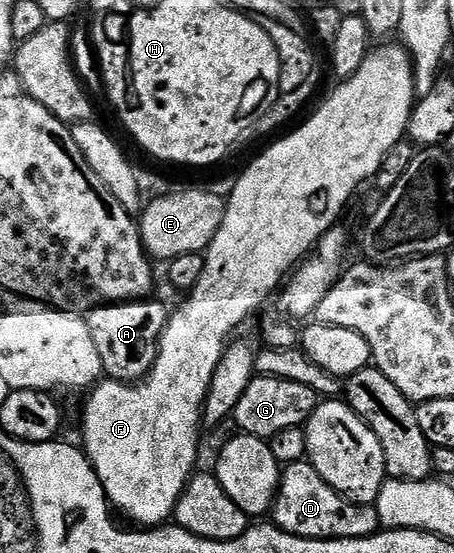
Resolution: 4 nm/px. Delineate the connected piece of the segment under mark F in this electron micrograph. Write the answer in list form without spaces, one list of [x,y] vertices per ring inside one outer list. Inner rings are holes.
[[[383,42],[383,44],[378,48],[378,46],[372,47],[370,51],[367,53],[367,57],[363,62],[361,62],[361,66],[357,71],[351,76],[346,77],[342,82],[339,82],[339,85],[336,86],[335,89],[331,92],[331,97],[328,98],[327,101],[324,102],[323,105],[320,106],[319,109],[316,110],[315,113],[312,114],[311,117],[308,118],[307,121],[304,122],[303,125],[300,126],[299,129],[296,130],[292,136],[287,136],[284,140],[279,140],[276,142],[272,148],[267,148],[263,153],[260,154],[259,157],[256,158],[255,161],[252,162],[251,165],[248,166],[247,169],[244,170],[243,173],[239,176],[239,181],[235,184],[235,189],[231,192],[231,197],[228,195],[225,200],[225,207],[223,209],[223,221],[221,222],[221,226],[217,230],[217,234],[213,238],[213,242],[206,250],[206,258],[205,262],[205,274],[201,274],[201,282],[197,282],[197,286],[189,295],[186,297],[187,300],[183,305],[180,306],[179,309],[172,311],[170,313],[169,319],[167,321],[167,325],[165,326],[165,330],[163,331],[163,336],[159,339],[159,353],[157,354],[157,358],[155,359],[155,364],[151,368],[151,371],[147,373],[145,379],[142,382],[124,382],[122,380],[113,380],[110,378],[103,378],[98,381],[90,389],[89,394],[91,397],[87,400],[87,405],[83,408],[83,444],[81,443],[82,451],[85,453],[88,461],[95,468],[95,473],[97,474],[97,478],[101,482],[101,486],[103,487],[103,494],[107,497],[110,507],[114,509],[116,513],[124,512],[125,515],[128,516],[131,520],[136,520],[136,525],[139,526],[163,526],[168,523],[174,517],[175,507],[177,506],[177,502],[181,498],[181,494],[185,490],[185,486],[191,481],[191,477],[193,473],[196,471],[197,465],[195,465],[195,459],[199,456],[199,420],[201,424],[201,419],[205,414],[205,405],[207,403],[207,391],[211,389],[211,379],[213,378],[213,374],[217,370],[217,362],[221,362],[221,358],[223,357],[224,352],[227,351],[229,347],[229,341],[232,339],[231,331],[234,328],[239,328],[243,323],[246,322],[247,319],[250,318],[251,315],[254,314],[255,311],[258,310],[259,307],[262,306],[263,303],[266,302],[267,299],[274,297],[276,295],[277,289],[284,283],[285,277],[314,249],[315,245],[318,244],[320,238],[322,238],[327,231],[333,227],[336,227],[340,223],[339,215],[343,212],[343,207],[346,206],[347,203],[351,200],[351,195],[354,194],[355,191],[358,190],[359,187],[362,186],[363,183],[374,181],[375,175],[377,174],[377,170],[381,170],[381,162],[385,158],[385,154],[389,154],[389,150],[393,150],[393,146],[397,146],[397,142],[401,142],[407,136],[407,123],[410,120],[410,114],[415,108],[415,103],[417,101],[417,97],[415,94],[415,69],[411,67],[411,54],[407,51],[406,47],[402,43],[396,42],[396,44],[391,44],[395,42]]]

